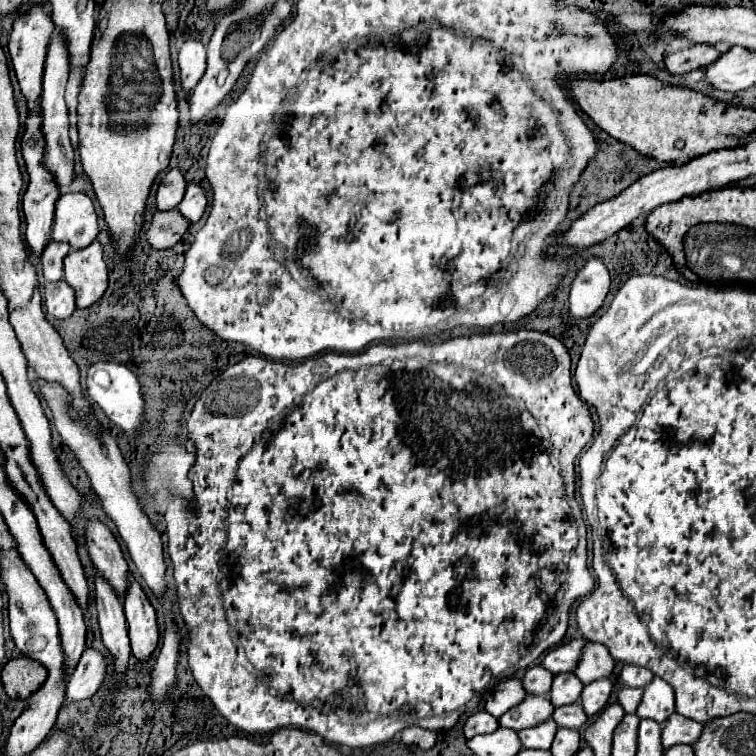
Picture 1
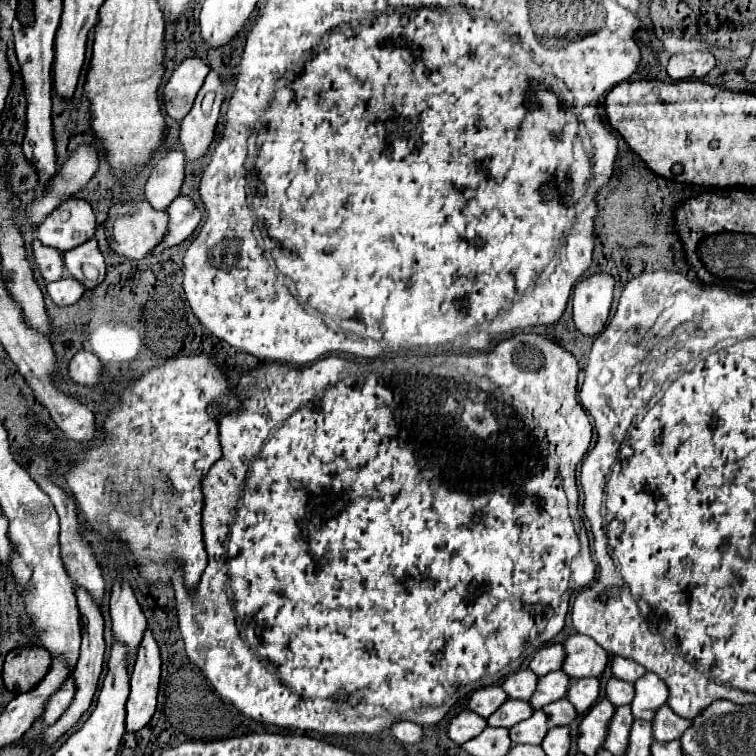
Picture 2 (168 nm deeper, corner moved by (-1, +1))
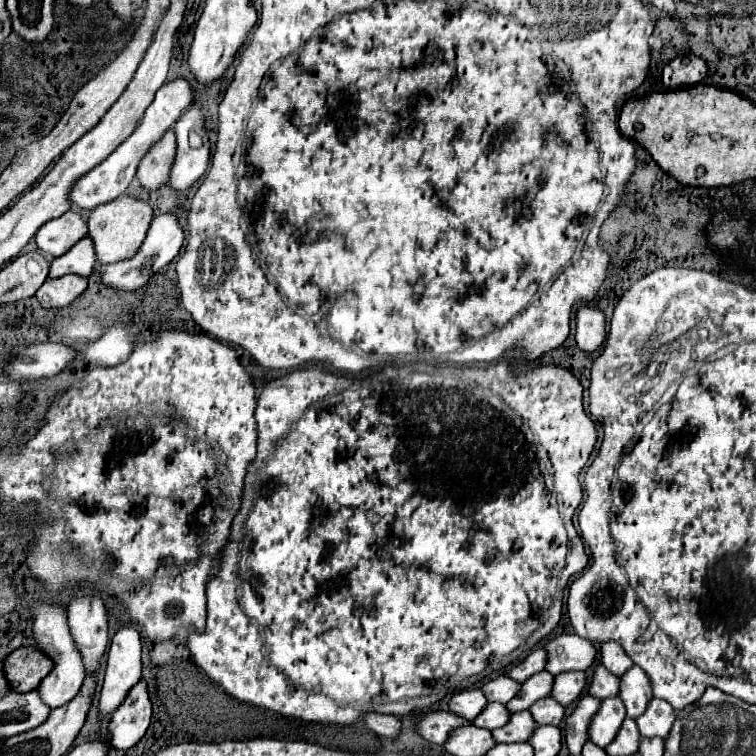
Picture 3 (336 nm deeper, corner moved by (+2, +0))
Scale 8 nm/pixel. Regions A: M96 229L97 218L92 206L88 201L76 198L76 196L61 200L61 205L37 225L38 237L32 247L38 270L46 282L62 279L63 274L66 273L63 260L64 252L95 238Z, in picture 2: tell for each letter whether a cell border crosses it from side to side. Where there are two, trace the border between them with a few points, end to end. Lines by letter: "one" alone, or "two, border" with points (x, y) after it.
A: two, border (37, 239), (50, 247), (56, 248), (62, 254)

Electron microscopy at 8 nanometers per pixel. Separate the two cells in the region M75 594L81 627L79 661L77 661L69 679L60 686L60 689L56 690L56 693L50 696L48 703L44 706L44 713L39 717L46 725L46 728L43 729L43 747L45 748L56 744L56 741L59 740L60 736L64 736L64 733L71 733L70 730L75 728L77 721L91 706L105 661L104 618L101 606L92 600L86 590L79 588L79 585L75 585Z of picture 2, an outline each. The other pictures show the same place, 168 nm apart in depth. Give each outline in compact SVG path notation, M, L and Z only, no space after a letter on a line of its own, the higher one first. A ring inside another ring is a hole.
M75 585L75 594L79 610L79 623L81 627L81 647L79 651L79 661L75 665L75 669L71 672L71 677L76 683L76 695L72 700L72 704L68 706L68 710L54 723L54 725L46 726L43 729L43 747L49 748L52 744L56 744L60 736L64 733L71 733L71 729L75 728L75 724L80 717L88 710L93 703L93 697L97 691L100 674L103 671L104 655L105 655L105 639L104 639L104 618L101 613L101 606L92 600L89 593L79 585Z
M69 677L60 689L56 690L48 699L48 703L44 706L44 713L39 717L46 726L51 726L62 717L68 706L72 704L72 700L76 695L76 683L74 678Z

